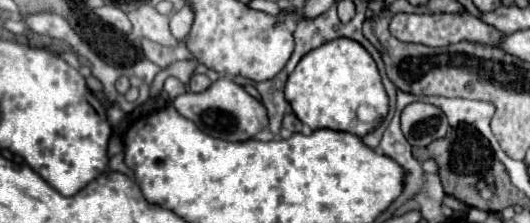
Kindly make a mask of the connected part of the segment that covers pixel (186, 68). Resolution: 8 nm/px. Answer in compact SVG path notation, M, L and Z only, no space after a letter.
M191 58L191 60L183 60L183 62L179 62L179 64L173 64L173 66L161 70L161 72L155 76L155 82L153 82L153 86L151 86L151 96L157 96L157 94L161 92L161 84L163 84L165 78L169 78L169 76L185 78L185 84L187 84L187 82L191 80L191 76L193 76L193 72L197 70L199 64L201 64L199 60Z

